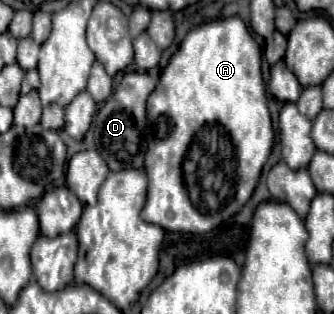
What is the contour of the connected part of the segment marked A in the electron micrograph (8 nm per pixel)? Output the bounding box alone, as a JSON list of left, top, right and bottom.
[142,16,274,234]

